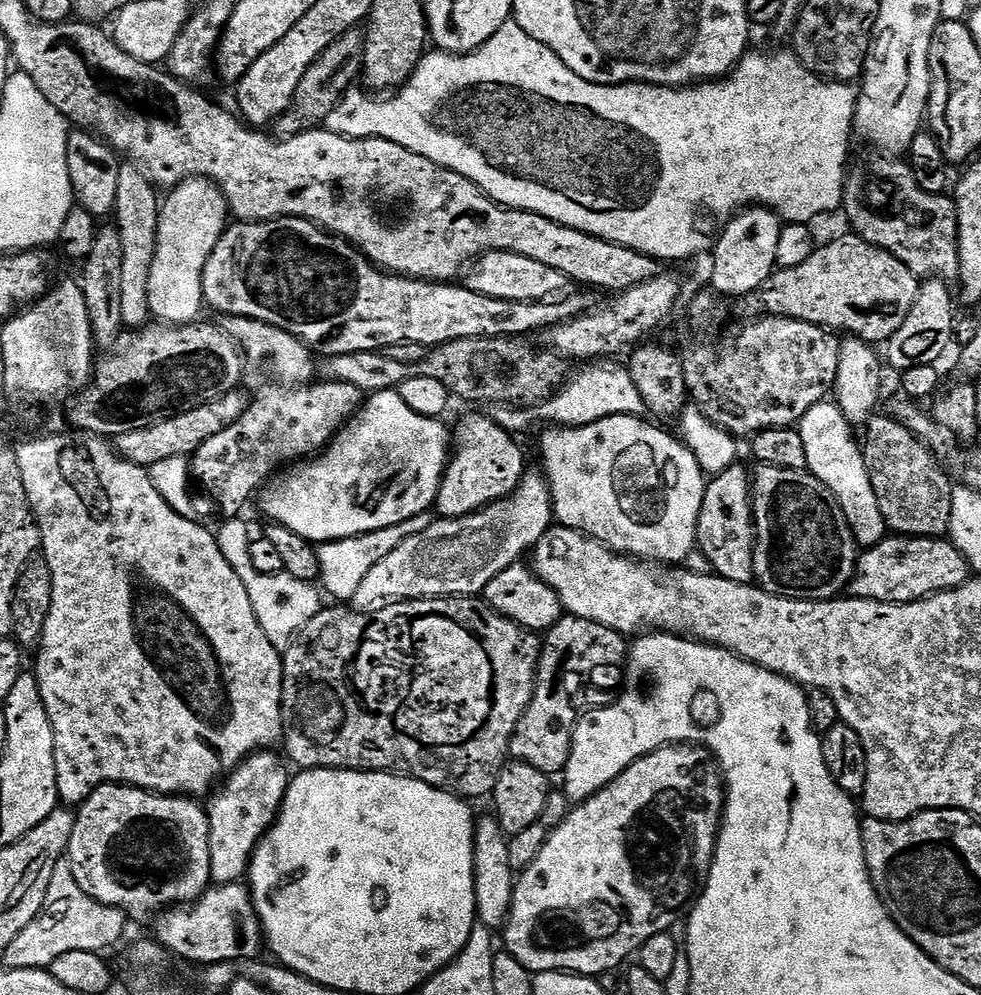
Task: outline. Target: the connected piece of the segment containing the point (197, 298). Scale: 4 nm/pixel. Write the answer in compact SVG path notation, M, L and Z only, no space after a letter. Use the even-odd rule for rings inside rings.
M189 178L163 197L158 218L156 253L150 266L148 310L166 324L190 324L201 319L204 303L204 267L229 223L227 201L211 181Z

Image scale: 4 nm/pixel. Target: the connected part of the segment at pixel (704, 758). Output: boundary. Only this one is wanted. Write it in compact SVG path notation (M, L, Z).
M682 744L665 746L638 758L618 778L614 778L605 788L593 794L590 799L577 803L569 811L565 820L548 835L546 846L534 858L529 868L519 873L516 889L512 895L512 909L504 921L503 951L508 952L526 970L533 974L537 972L575 972L577 976L603 977L603 972L612 972L627 956L635 957L648 939L662 935L677 927L691 913L693 906L704 891L708 880L708 872L712 868L714 837L718 832L718 821L721 819L726 799L724 778L715 756L707 748Z

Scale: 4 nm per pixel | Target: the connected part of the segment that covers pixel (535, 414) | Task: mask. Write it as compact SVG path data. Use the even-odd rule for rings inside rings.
M596 362L585 372L571 377L570 383L562 391L539 405L509 406L495 404L490 415L496 425L502 426L507 432L521 434L530 429L540 420L542 423L557 427L580 428L596 421L605 420L607 416L638 416L645 415L642 394L638 394L638 386L630 378L627 367L620 362ZM576 376L576 377L575 377ZM572 384L572 385L571 385Z

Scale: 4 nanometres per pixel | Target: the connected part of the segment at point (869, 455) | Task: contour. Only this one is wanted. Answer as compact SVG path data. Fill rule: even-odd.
M873 415L867 421L868 437L863 437L862 447L866 470L870 474L870 482L874 486L874 494L878 494L878 506L882 506L882 518L888 523L889 529L897 536L947 537L950 518L952 517L954 484L950 476L950 481L948 481L948 476L944 473L945 465L941 463L936 453L927 444L923 444L905 424L893 420L891 415L880 415Z

